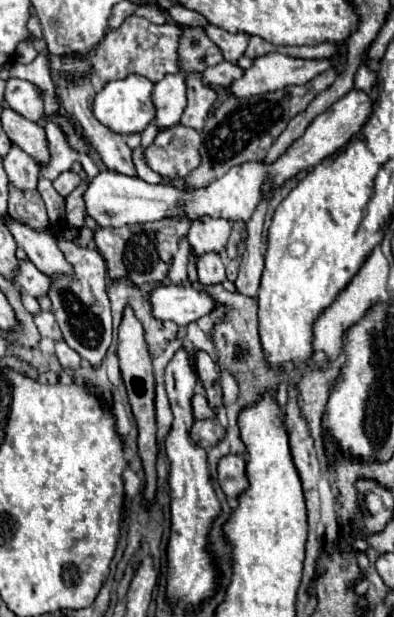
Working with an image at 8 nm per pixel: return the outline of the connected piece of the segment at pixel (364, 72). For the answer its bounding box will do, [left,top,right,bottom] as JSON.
[354,65,376,93]

